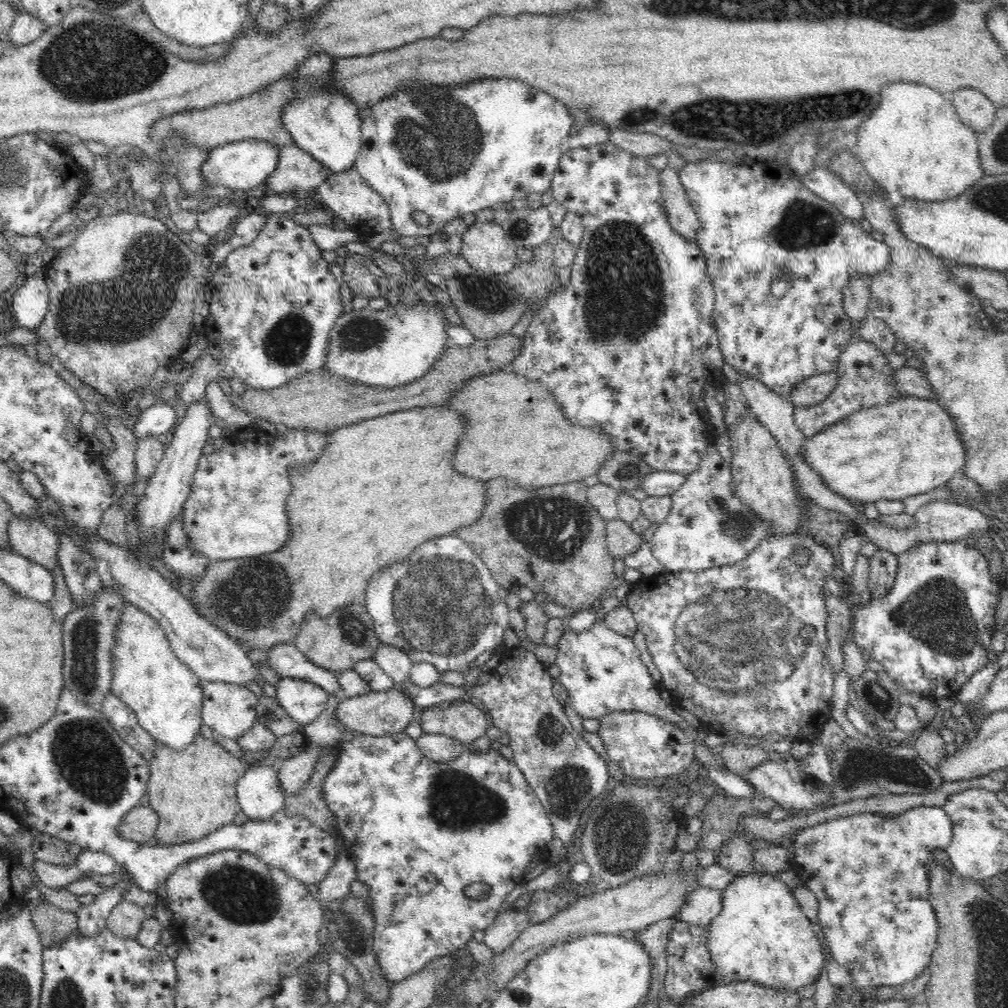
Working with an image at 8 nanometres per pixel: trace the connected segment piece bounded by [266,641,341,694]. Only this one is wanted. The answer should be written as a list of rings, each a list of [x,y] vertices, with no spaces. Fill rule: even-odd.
[[[291,642],[276,644],[268,650],[266,663],[280,678],[298,678],[320,685],[329,694],[341,692],[338,677],[306,659]]]

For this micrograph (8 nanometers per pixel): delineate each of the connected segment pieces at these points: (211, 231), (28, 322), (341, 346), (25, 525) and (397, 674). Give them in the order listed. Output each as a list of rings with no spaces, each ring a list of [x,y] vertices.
[[[234,203],[216,205],[203,213],[197,213],[197,228],[210,237],[221,237],[227,227],[233,227],[242,215]]]
[[[45,267],[36,269],[33,276],[12,294],[17,326],[35,329],[44,320],[49,305],[45,271]]]
[[[402,302],[389,305],[382,310],[374,310],[369,306],[356,311],[342,313],[329,332],[330,351],[327,352],[325,364],[321,370],[330,374],[366,386],[379,386],[380,388],[396,388],[402,384],[410,384],[424,376],[440,358],[446,349],[446,341],[450,338],[446,332],[447,321],[440,309],[428,305],[405,305]]]
[[[14,516],[8,524],[8,544],[12,553],[18,553],[34,563],[54,572],[59,551],[56,532],[48,528],[42,517]]]
[[[381,644],[373,660],[398,684],[409,681],[413,661],[406,651],[392,645]]]

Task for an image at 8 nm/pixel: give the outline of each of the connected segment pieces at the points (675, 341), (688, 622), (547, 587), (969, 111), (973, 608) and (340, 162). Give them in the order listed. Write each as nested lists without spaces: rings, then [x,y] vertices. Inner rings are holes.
[[[611,141],[589,148],[573,149],[560,160],[551,189],[553,200],[558,200],[568,211],[575,212],[581,218],[585,229],[575,262],[571,265],[570,284],[563,286],[560,291],[552,290],[543,300],[538,314],[522,338],[522,350],[515,358],[511,370],[525,376],[526,380],[535,380],[543,384],[554,395],[564,416],[574,426],[596,426],[609,435],[613,448],[644,460],[652,470],[679,472],[689,476],[700,468],[704,452],[708,450],[711,427],[707,421],[708,410],[704,405],[704,386],[720,385],[725,378],[722,372],[725,358],[719,347],[713,320],[714,287],[708,276],[705,256],[696,241],[686,240],[672,228],[664,206],[661,172],[650,165],[648,157],[632,155],[616,147]]]
[[[804,531],[797,534],[788,534],[788,536],[778,534],[763,540],[739,563],[707,568],[703,571],[665,572],[652,577],[642,577],[638,582],[632,584],[624,604],[633,613],[634,619],[638,624],[638,630],[646,638],[646,646],[650,655],[652,655],[652,661],[654,661],[654,665],[662,675],[659,685],[664,694],[678,706],[697,716],[704,730],[728,738],[731,733],[748,735],[748,737],[764,737],[770,732],[776,732],[780,736],[792,737],[796,740],[809,741],[817,737],[823,730],[824,724],[832,718],[831,698],[834,675],[830,670],[830,660],[827,656],[829,647],[827,621],[829,613],[826,607],[826,598],[824,598],[824,594],[826,594],[824,581],[826,576],[833,572],[838,572],[838,569],[834,567],[834,563],[836,564],[837,562],[836,555],[837,553],[830,547],[820,545],[813,536]],[[794,548],[808,548],[810,550],[809,565],[798,567],[794,564],[794,560],[792,560]]]
[[[490,480],[486,484],[488,500],[480,518],[471,525],[454,532],[471,545],[471,549],[484,561],[492,578],[508,589],[513,582],[528,587],[540,598],[566,607],[571,613],[589,609],[599,603],[599,597],[615,578],[614,557],[606,540],[607,520],[587,501],[587,486],[583,481],[553,484],[547,487],[516,486],[506,480]]]
[[[959,88],[947,94],[961,122],[976,133],[985,132],[995,120],[997,108],[975,88]]]
[[[964,540],[921,542],[899,554],[898,560],[894,586],[888,596],[872,600],[866,595],[860,601],[851,600],[853,642],[870,660],[884,666],[885,674],[896,681],[900,690],[931,695],[936,701],[957,695],[962,686],[990,662],[990,643],[996,630],[995,614],[1003,585],[990,578],[988,553],[970,547]]]
[[[318,51],[310,55],[297,69],[292,80],[296,91],[294,100],[284,106],[283,124],[296,147],[304,150],[332,174],[346,172],[358,159],[361,150],[362,122],[354,103],[345,94],[335,90],[331,83],[333,58]]]

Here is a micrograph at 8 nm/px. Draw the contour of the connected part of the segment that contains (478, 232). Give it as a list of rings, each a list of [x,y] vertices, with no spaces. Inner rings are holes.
[[[490,220],[468,227],[461,254],[468,265],[480,272],[504,274],[519,264],[517,248],[502,225]]]

